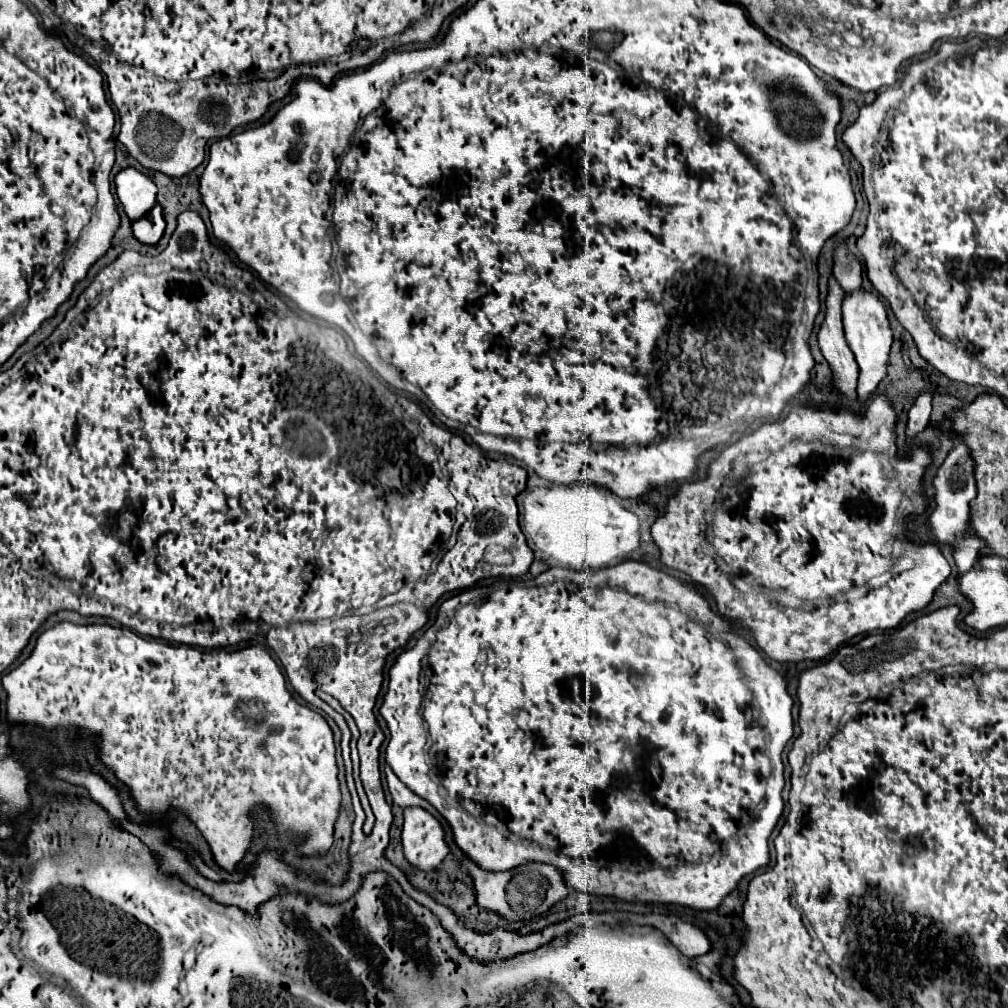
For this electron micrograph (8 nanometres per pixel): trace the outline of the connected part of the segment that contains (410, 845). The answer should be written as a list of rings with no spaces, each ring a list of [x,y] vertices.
[[[419,807],[405,809],[401,833],[403,855],[419,871],[435,871],[449,853],[441,823]]]

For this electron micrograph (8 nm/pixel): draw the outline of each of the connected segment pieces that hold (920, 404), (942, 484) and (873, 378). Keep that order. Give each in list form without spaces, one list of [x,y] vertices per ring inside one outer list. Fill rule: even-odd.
[[[923,393],[923,395],[917,397],[915,405],[913,405],[911,411],[909,411],[909,421],[907,421],[907,431],[905,431],[905,435],[907,435],[907,437],[919,435],[919,433],[927,427],[929,415],[931,415],[931,395],[929,395],[929,393]]]
[[[957,443],[947,455],[947,459],[943,461],[943,465],[937,469],[933,477],[933,487],[935,487],[935,509],[929,515],[927,525],[931,527],[931,535],[935,543],[953,545],[953,559],[959,569],[959,575],[963,575],[973,567],[983,547],[983,541],[969,533],[969,501],[977,493],[975,493],[975,479],[973,479],[973,461],[963,443]]]
[[[855,291],[853,295],[845,297],[843,301],[843,327],[847,343],[859,363],[859,405],[865,405],[867,399],[875,393],[881,379],[887,377],[887,363],[889,363],[889,347],[891,347],[891,327],[887,321],[887,313],[883,303],[877,295]]]

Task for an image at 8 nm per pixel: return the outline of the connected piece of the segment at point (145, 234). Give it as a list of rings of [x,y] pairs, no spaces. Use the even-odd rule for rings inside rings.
[[[155,205],[145,217],[141,217],[139,221],[135,221],[131,225],[133,237],[143,243],[143,245],[155,245],[163,231],[165,231],[165,219],[163,219],[163,211],[161,205]]]

